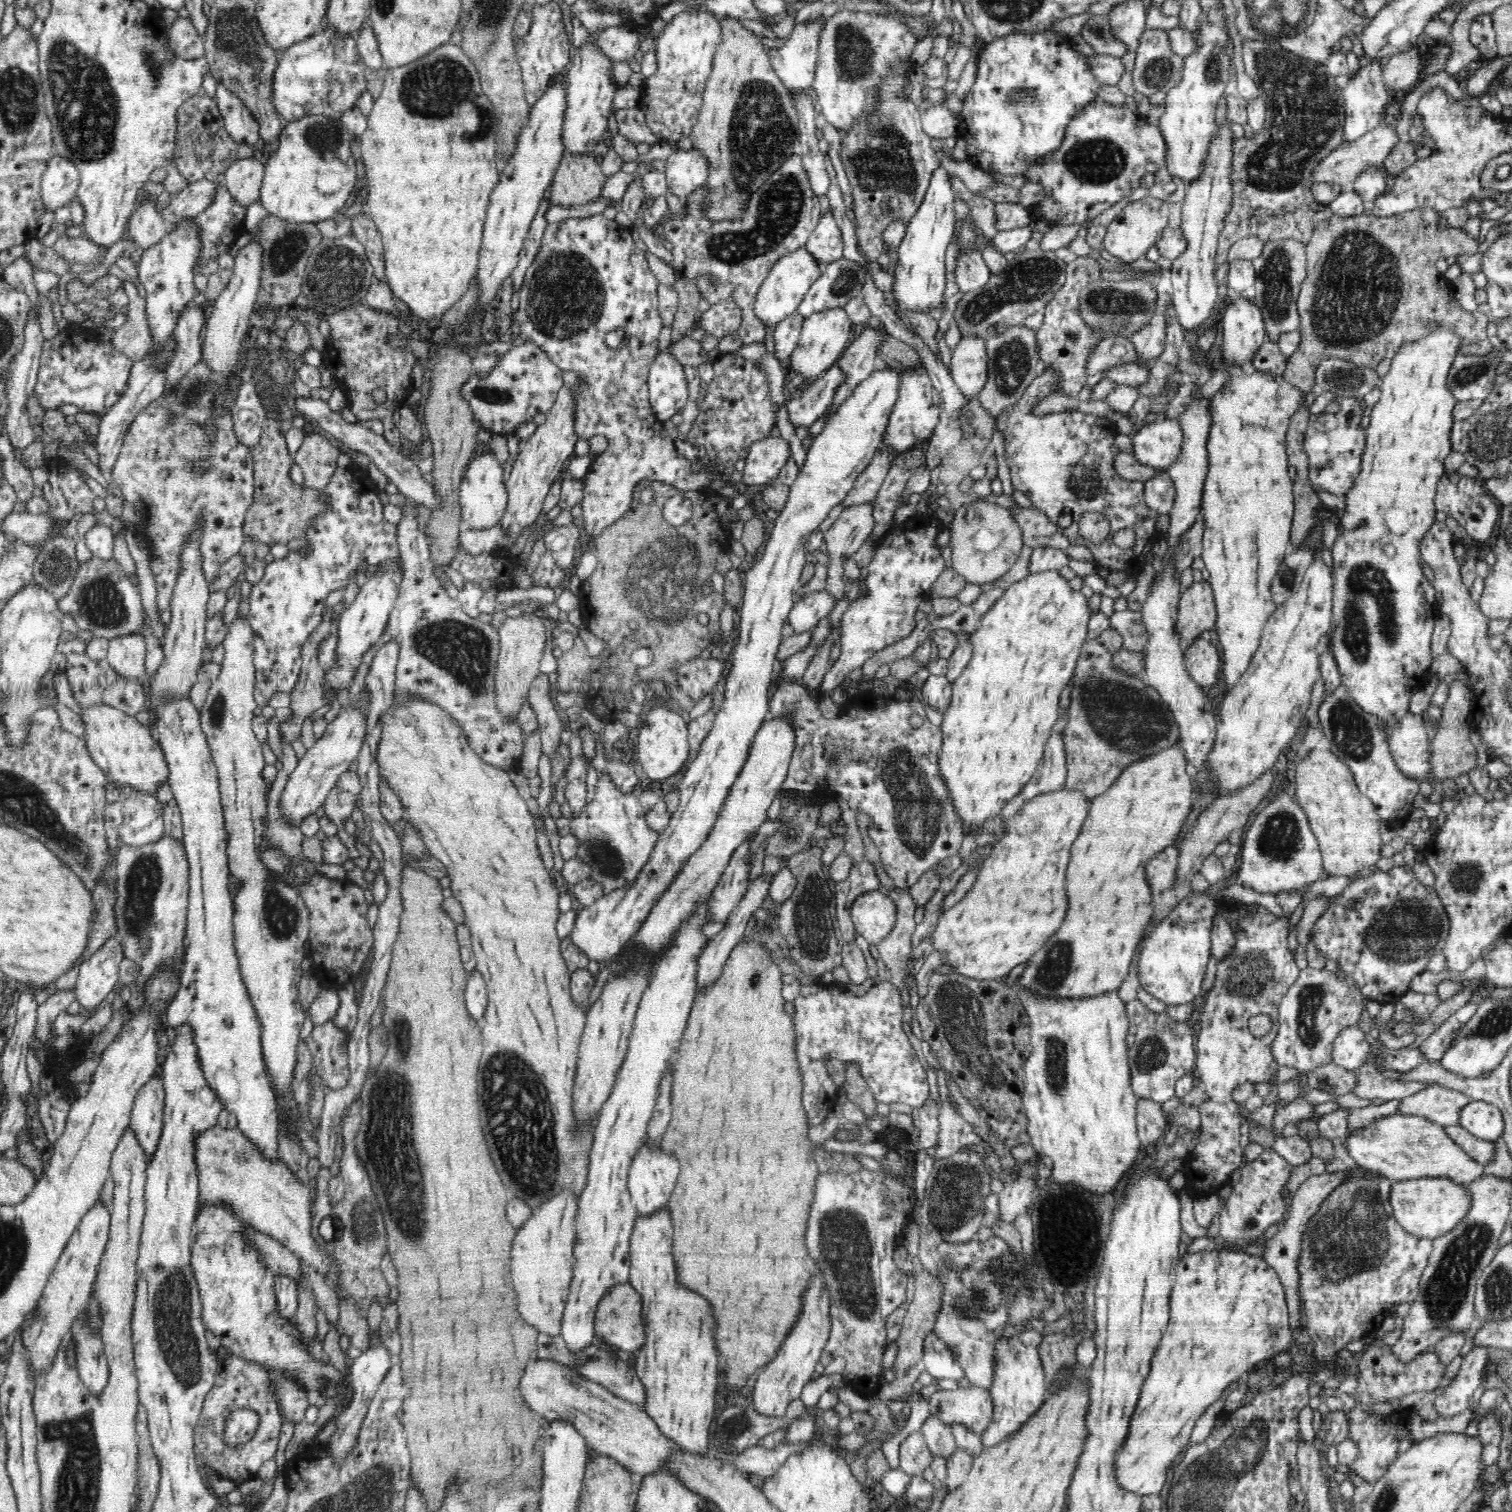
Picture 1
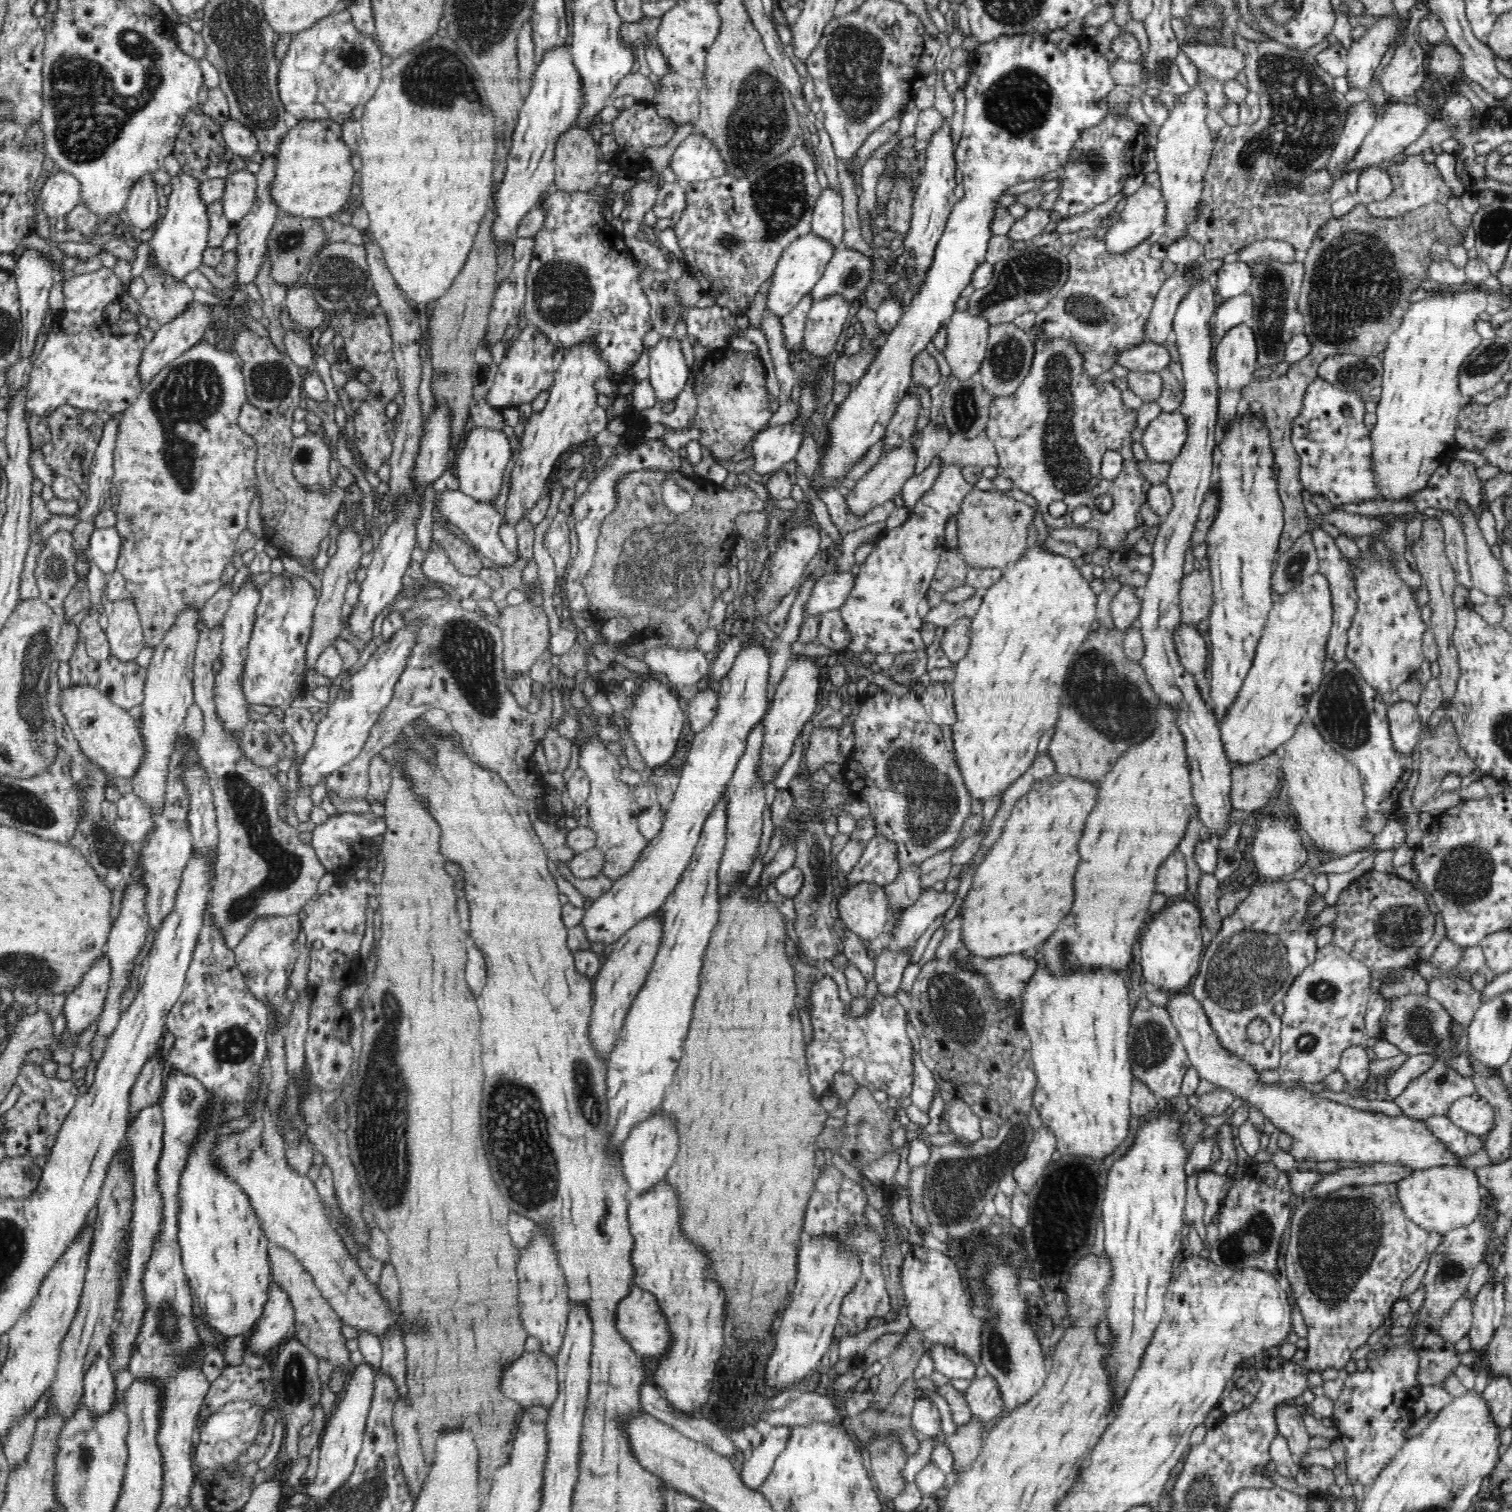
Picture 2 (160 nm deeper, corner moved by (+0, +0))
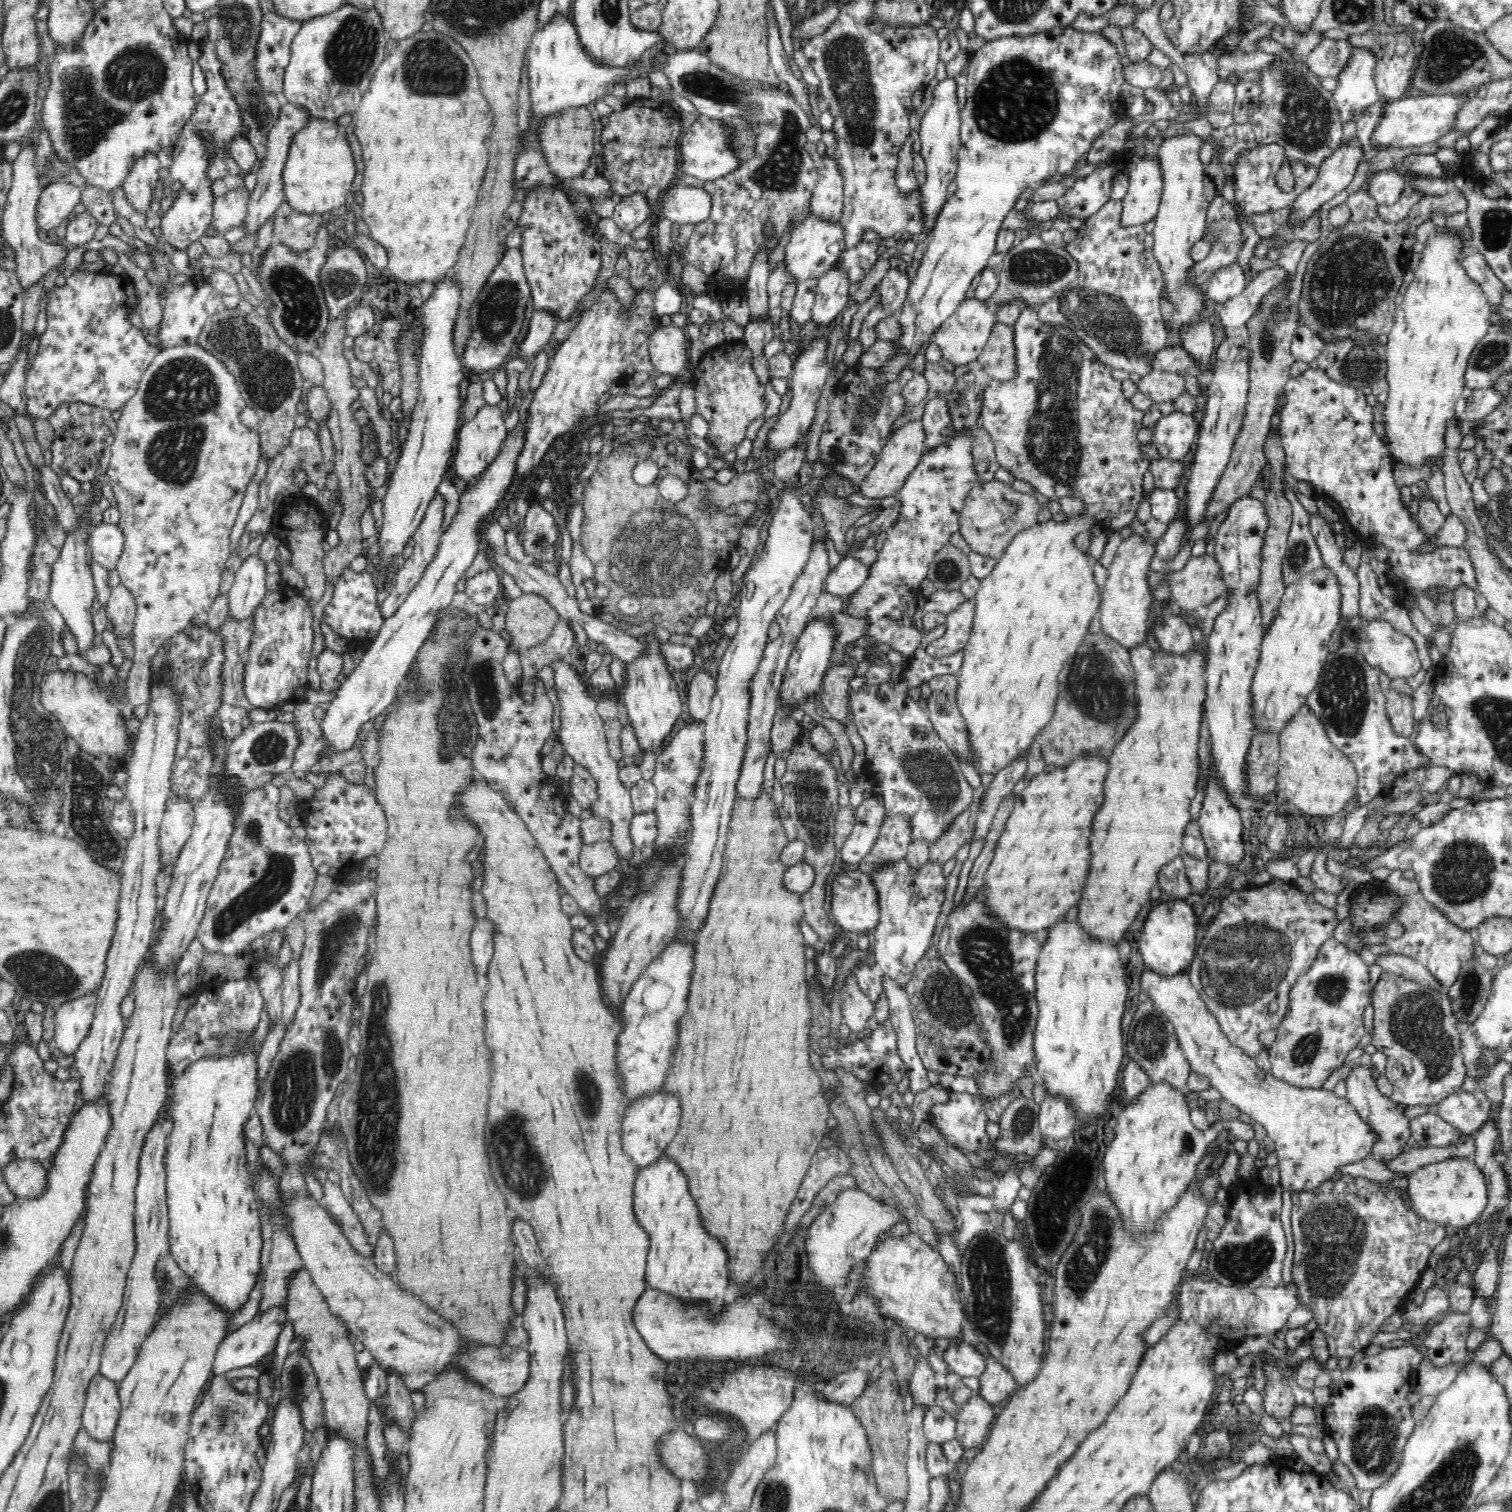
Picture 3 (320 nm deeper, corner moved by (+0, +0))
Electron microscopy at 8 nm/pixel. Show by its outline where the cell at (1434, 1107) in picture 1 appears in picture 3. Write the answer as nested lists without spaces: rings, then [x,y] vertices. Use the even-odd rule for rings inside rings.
[[[1382,970],[1378,982],[1371,990],[1371,1004],[1374,1008],[1372,1046],[1386,1055],[1384,1074],[1392,1084],[1392,1096],[1389,1099],[1397,1105],[1429,1106],[1435,1110],[1444,1098],[1462,1092],[1467,1072],[1462,1055],[1461,1032],[1446,995],[1430,986]]]

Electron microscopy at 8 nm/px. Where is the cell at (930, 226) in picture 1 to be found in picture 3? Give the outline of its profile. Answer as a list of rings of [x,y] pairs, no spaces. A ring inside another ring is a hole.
[[[947,77],[946,80],[939,82],[938,86],[933,90],[932,105],[924,113],[919,129],[920,153],[926,165],[926,181],[918,188],[921,194],[923,216],[925,216],[924,228],[922,228],[922,232],[925,234],[927,234],[928,230],[933,230],[936,219],[940,216],[940,212],[942,212],[942,208],[944,208],[944,204],[948,200],[946,188],[955,179],[957,173],[957,152],[961,148],[961,111],[958,107],[956,91],[957,84],[954,79]]]

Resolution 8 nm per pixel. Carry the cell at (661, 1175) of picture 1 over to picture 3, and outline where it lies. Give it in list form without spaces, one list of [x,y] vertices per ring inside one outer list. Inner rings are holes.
[[[663,1089],[632,1099],[626,1107],[622,1123],[622,1146],[635,1165],[637,1172],[646,1165],[656,1164],[665,1155],[669,1142],[678,1130],[680,1116],[680,1099]]]

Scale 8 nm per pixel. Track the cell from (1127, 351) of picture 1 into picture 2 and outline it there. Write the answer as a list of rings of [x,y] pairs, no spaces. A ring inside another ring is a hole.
[[[1142,342],[1130,349],[1125,349],[1116,356],[1116,364],[1129,371],[1158,373],[1170,364],[1170,354],[1162,344]]]

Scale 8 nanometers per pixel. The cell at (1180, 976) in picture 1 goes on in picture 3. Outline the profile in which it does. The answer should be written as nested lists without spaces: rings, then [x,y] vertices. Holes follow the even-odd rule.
[[[1178,899],[1178,902],[1158,903],[1156,908],[1152,907],[1144,922],[1140,940],[1138,940],[1140,952],[1144,956],[1144,964],[1158,975],[1166,977],[1188,970],[1197,949],[1196,937],[1200,936],[1197,931],[1197,922],[1198,919],[1186,900]]]

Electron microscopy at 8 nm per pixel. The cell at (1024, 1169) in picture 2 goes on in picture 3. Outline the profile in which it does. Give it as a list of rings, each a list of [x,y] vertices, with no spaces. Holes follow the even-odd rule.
[[[1045,1096],[1045,1100],[1039,1106],[1037,1122],[1044,1147],[1046,1147],[1044,1140],[1048,1138],[1063,1144],[1076,1128],[1074,1109],[1069,1106],[1067,1100],[1055,1096]]]

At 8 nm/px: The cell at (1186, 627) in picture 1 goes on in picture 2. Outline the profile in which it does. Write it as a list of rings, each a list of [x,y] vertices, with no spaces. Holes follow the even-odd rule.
[[[1206,568],[1186,574],[1179,592],[1181,623],[1192,625],[1208,619],[1213,600],[1211,572]]]

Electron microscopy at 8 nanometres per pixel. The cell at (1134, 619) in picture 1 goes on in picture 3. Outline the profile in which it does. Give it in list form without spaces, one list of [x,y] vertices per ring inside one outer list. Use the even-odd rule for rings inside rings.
[[[1198,627],[1193,629],[1196,632],[1197,639],[1195,647],[1188,651],[1186,655],[1175,655],[1174,653],[1168,653],[1162,651],[1154,652],[1146,644],[1138,644],[1134,648],[1130,648],[1130,658],[1132,666],[1136,671],[1134,676],[1136,698],[1138,698],[1138,704],[1136,704],[1136,710],[1138,710],[1138,716],[1136,716],[1136,722],[1128,728],[1128,732],[1122,736],[1122,742],[1118,742],[1118,746],[1113,748],[1112,754],[1106,758],[1110,762],[1110,768],[1108,768],[1108,778],[1106,778],[1106,784],[1104,784],[1104,804],[1102,808],[1098,810],[1096,818],[1094,818],[1094,832],[1090,836],[1090,848],[1092,848],[1092,862],[1090,862],[1090,872],[1088,872],[1088,880],[1086,880],[1086,886],[1082,890],[1082,898],[1078,902],[1078,908],[1080,908],[1080,914],[1078,914],[1078,920],[1080,924],[1096,938],[1104,941],[1104,943],[1112,942],[1112,945],[1116,945],[1122,940],[1125,932],[1130,928],[1130,924],[1134,922],[1134,918],[1142,906],[1147,904],[1150,900],[1150,890],[1158,882],[1158,873],[1160,869],[1168,862],[1172,862],[1176,856],[1183,852],[1183,836],[1186,832],[1186,826],[1190,824],[1190,802],[1194,796],[1196,796],[1196,785],[1199,771],[1198,760],[1198,739],[1200,735],[1200,722],[1202,722],[1202,705],[1206,698],[1206,657],[1202,655],[1202,652],[1198,650],[1198,641],[1200,639],[1200,633],[1198,633]]]

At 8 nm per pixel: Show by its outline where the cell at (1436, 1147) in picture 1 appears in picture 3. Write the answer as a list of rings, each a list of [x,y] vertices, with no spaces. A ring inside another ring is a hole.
[[[1150,969],[1143,970],[1140,986],[1174,1026],[1179,1046],[1190,1064],[1191,1071],[1206,1077],[1211,1087],[1217,1089],[1224,1100],[1238,1107],[1240,1112],[1248,1114],[1251,1120],[1263,1126],[1267,1137],[1273,1140],[1278,1155],[1280,1184],[1288,1188],[1291,1194],[1314,1190],[1328,1179],[1338,1177],[1342,1166],[1365,1160],[1366,1156],[1372,1155],[1375,1132],[1365,1120],[1362,1120],[1347,1098],[1338,1098],[1334,1092],[1324,1089],[1297,1088],[1277,1080],[1271,1073],[1263,1073],[1252,1057],[1248,1057],[1240,1048],[1233,1046],[1222,1033],[1219,1022],[1191,983],[1188,970],[1167,977],[1158,975]]]

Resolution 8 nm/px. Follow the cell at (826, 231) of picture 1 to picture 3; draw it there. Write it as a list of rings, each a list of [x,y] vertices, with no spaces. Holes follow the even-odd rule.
[[[825,155],[817,173],[819,179],[810,198],[810,213],[818,218],[840,221],[843,212],[844,177],[838,169],[838,163]]]

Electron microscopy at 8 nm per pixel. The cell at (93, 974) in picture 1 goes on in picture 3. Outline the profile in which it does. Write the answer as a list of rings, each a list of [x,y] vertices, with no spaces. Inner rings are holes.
[[[97,993],[65,1002],[55,1010],[54,1049],[65,1057],[75,1055],[88,1036],[95,1016]]]

